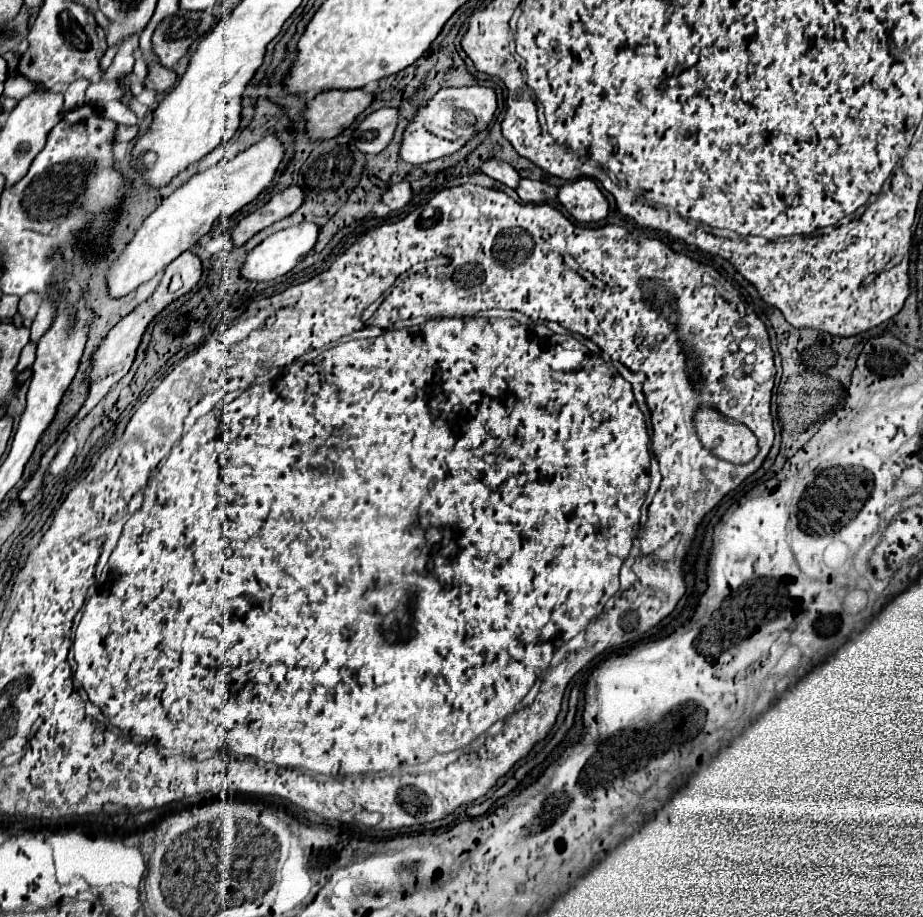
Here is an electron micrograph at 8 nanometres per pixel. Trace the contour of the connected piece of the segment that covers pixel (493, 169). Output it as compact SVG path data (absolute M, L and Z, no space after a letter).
M498 159L486 161L480 169L482 169L482 173L486 173L488 177L492 177L492 179L496 179L496 181L504 183L506 187L512 187L512 189L516 189L518 183L520 183L520 179L522 179L512 165L504 163L504 161L498 161Z

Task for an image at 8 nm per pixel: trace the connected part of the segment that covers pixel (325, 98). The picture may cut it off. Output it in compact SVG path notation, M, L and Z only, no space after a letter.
M330 89L308 101L304 113L310 139L330 139L354 123L354 119L372 105L374 91L362 89Z

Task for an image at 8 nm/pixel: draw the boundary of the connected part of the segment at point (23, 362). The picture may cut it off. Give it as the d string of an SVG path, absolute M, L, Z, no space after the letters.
M28 343L24 349L22 349L22 355L20 355L20 363L18 363L18 371L24 371L26 367L30 367L36 359L36 345L38 343Z

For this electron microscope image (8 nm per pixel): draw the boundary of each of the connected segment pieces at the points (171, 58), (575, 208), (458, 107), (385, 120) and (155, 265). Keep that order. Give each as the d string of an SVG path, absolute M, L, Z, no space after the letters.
M178 11L166 17L154 31L154 53L164 67L174 67L202 35L216 25L212 11Z
M588 177L562 185L558 201L578 223L600 223L608 217L608 199Z
M446 87L422 107L404 131L400 157L406 163L428 163L460 151L476 133L484 131L498 109L496 91L490 87Z
M382 107L368 115L354 131L356 147L368 155L378 155L384 151L396 131L400 109L396 107Z
M272 131L246 151L238 153L230 161L220 161L214 167L192 175L182 187L178 187L162 205L142 223L136 237L116 259L108 273L108 285L112 297L122 297L134 291L138 285L164 271L180 253L192 249L200 237L204 237L220 217L230 217L244 205L254 201L276 177L276 171L284 159L284 145Z

